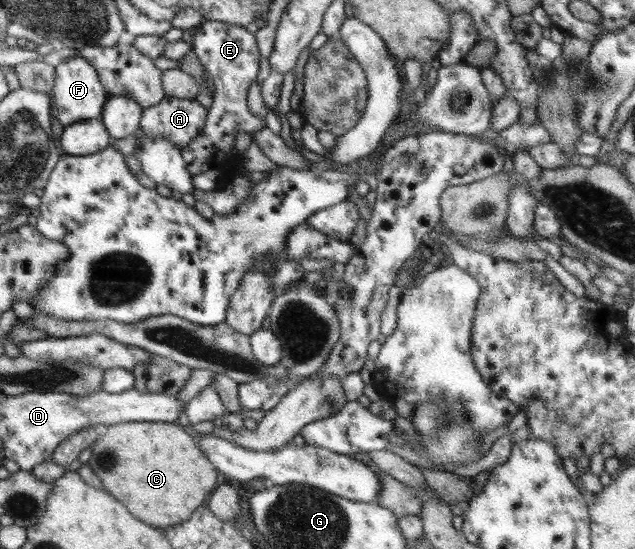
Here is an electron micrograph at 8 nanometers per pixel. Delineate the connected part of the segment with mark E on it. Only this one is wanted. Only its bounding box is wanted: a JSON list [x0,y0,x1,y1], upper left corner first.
[181,20,267,176]

